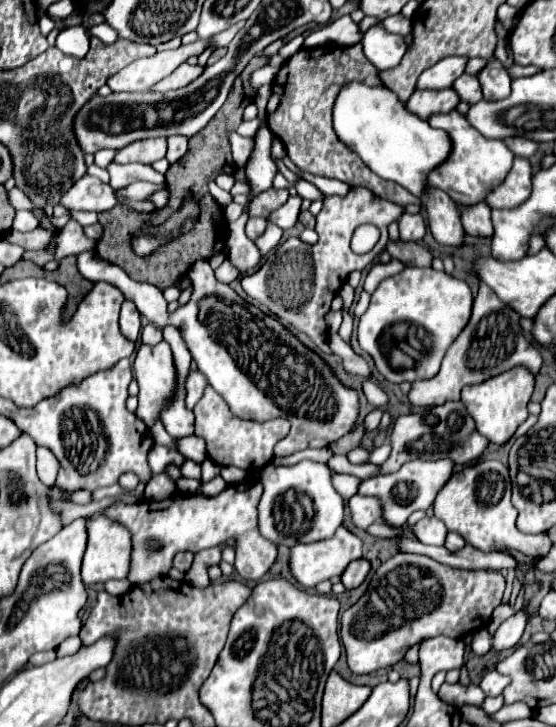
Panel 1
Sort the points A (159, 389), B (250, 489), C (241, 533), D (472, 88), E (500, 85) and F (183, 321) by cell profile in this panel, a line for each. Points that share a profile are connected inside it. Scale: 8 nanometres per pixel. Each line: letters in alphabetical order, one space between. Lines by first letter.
A
B C
D
E
F

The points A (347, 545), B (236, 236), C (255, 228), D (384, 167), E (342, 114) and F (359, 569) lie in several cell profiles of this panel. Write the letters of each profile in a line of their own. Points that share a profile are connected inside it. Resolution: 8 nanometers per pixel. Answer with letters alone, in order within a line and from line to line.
A
B
C
D E
F

